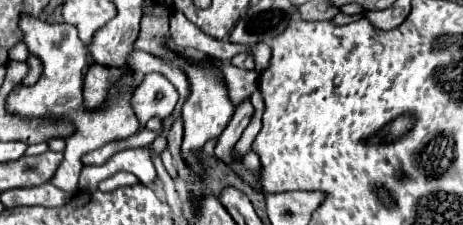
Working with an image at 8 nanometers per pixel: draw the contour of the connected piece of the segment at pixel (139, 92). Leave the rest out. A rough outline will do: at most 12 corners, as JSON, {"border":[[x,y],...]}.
{"border":[[158,72],[132,90],[132,110],[144,130],[152,116],[168,118],[178,90]]}

